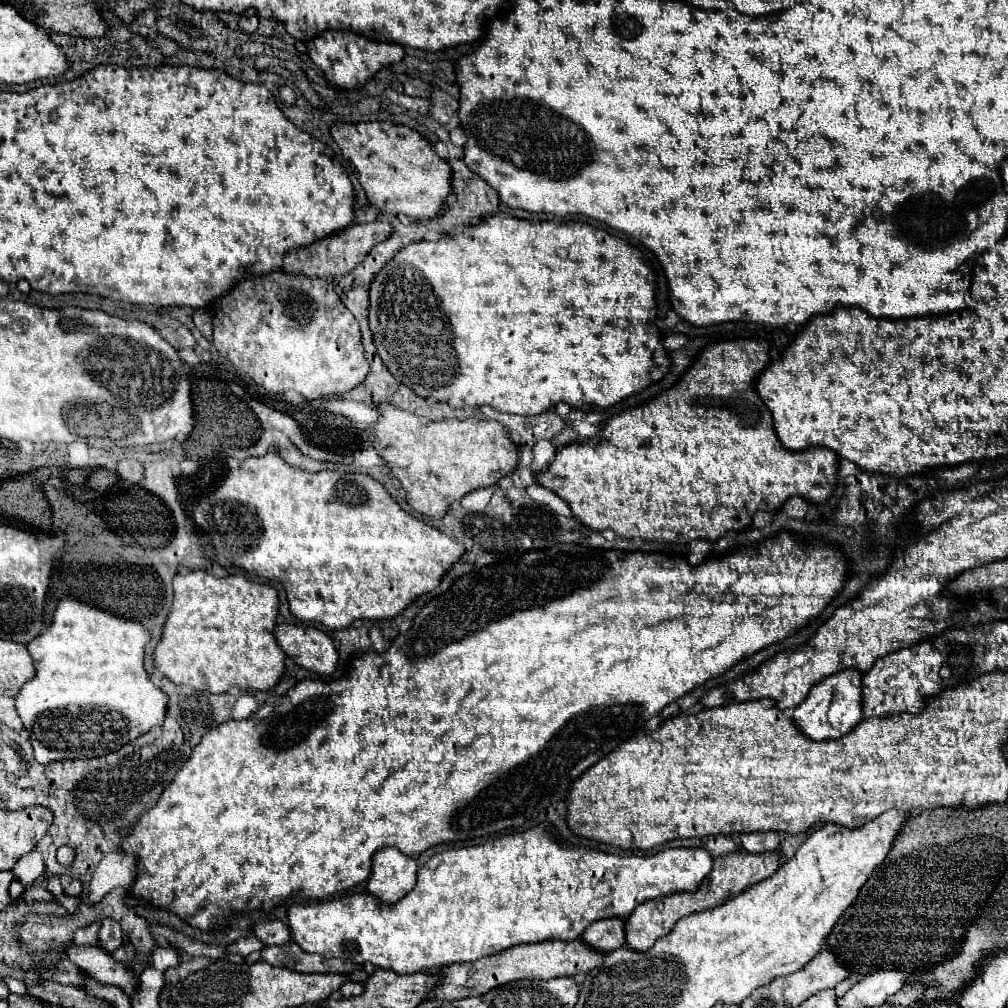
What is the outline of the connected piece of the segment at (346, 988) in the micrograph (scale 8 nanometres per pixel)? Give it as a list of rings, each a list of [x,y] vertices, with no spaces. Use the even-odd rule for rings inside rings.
[[[346,982],[340,988],[340,992],[344,994],[344,998],[356,998],[356,996],[364,994],[364,984],[360,984],[360,982]]]

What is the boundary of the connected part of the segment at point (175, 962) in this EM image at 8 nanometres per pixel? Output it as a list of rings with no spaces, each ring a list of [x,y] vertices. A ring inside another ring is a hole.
[[[156,946],[152,954],[152,968],[176,968],[180,966],[180,952],[174,946]]]

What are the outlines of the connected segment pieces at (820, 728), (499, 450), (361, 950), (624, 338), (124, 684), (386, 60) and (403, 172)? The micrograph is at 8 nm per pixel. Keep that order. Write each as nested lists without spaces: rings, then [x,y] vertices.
[[[846,668],[814,684],[804,702],[798,704],[792,712],[792,718],[798,724],[798,728],[812,740],[828,740],[848,734],[862,720],[862,676],[864,674],[860,670]]]
[[[376,404],[376,410],[378,420],[374,422],[374,440],[370,444],[388,464],[390,476],[400,480],[406,490],[406,502],[428,518],[442,518],[450,504],[466,492],[494,486],[518,464],[518,448],[508,440],[506,428],[496,420],[428,422],[392,404]]]
[[[546,824],[534,826],[522,834],[512,834],[512,836],[504,836],[480,846],[472,846],[472,848],[452,848],[440,854],[434,854],[420,870],[418,870],[418,882],[414,886],[414,890],[410,894],[406,894],[400,902],[396,904],[384,904],[378,902],[376,896],[372,894],[348,894],[348,896],[340,896],[340,898],[330,898],[312,906],[302,906],[302,904],[294,904],[288,908],[288,928],[292,934],[292,940],[306,952],[306,954],[318,954],[322,958],[340,958],[340,960],[348,960],[354,964],[366,964],[372,962],[376,968],[386,968],[386,970],[394,970],[398,974],[416,974],[416,972],[436,972],[442,970],[444,966],[450,964],[462,964],[462,962],[474,962],[480,960],[484,956],[492,956],[494,952],[502,952],[506,948],[518,946],[518,944],[526,944],[526,942],[542,942],[542,940],[576,940],[584,934],[584,930],[602,918],[616,918],[616,916],[624,916],[628,918],[634,908],[638,904],[642,904],[644,900],[654,900],[658,896],[668,896],[674,892],[694,892],[698,890],[700,882],[710,874],[712,870],[712,856],[704,850],[704,848],[670,848],[652,856],[616,856],[616,854],[604,854],[598,850],[590,850],[590,848],[562,848],[546,830]]]
[[[500,212],[484,216],[480,224],[468,224],[460,228],[460,232],[442,234],[436,242],[414,242],[396,252],[396,256],[384,264],[384,268],[370,284],[368,324],[376,352],[388,372],[422,398],[434,398],[438,402],[446,402],[452,408],[488,404],[500,412],[518,416],[536,416],[554,408],[558,402],[566,402],[568,406],[580,410],[602,410],[620,402],[622,398],[628,398],[634,392],[644,390],[650,382],[660,380],[670,368],[668,352],[664,350],[660,332],[654,326],[654,282],[656,274],[642,262],[638,250],[626,240],[616,238],[602,228],[594,228],[586,222],[530,222]]]
[[[68,598],[58,604],[48,630],[26,644],[34,660],[36,676],[28,680],[16,694],[16,712],[24,728],[32,734],[30,742],[40,764],[68,758],[106,756],[164,722],[168,696],[150,682],[142,668],[144,646],[148,640],[150,634],[134,620],[116,618],[108,612]]]
[[[324,32],[308,42],[308,56],[312,58],[314,64],[318,64],[324,70],[332,86],[352,90],[366,84],[382,66],[400,62],[404,56],[404,50],[400,44],[374,42],[374,40],[368,40],[366,36],[358,36],[352,32]]]
[[[368,121],[358,124],[338,122],[330,128],[330,134],[342,156],[358,170],[358,182],[362,184],[366,198],[384,214],[404,214],[414,220],[426,220],[440,214],[450,194],[450,166],[444,158],[438,158],[430,144],[408,126],[384,121]]]

